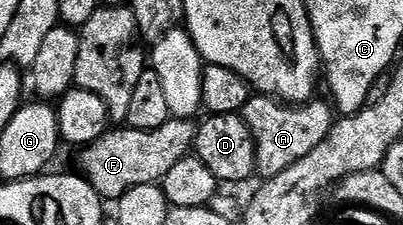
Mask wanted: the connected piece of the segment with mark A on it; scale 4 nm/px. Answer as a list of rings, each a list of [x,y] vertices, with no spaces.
[[[251,94],[240,114],[252,133],[252,141],[256,145],[255,168],[263,180],[284,173],[284,169],[296,165],[300,157],[308,157],[308,153],[312,153],[312,149],[316,149],[316,145],[328,137],[336,122],[336,115],[331,104],[321,103],[320,99],[315,97],[308,103],[287,105],[269,95]]]

